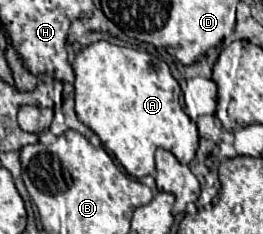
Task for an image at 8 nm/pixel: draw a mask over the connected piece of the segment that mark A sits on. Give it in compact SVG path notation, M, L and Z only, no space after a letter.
M100 40L75 56L73 70L77 118L99 136L101 144L115 154L131 176L143 178L155 172L153 154L157 148L173 152L181 164L195 158L199 146L197 126L181 108L181 88L161 58Z

